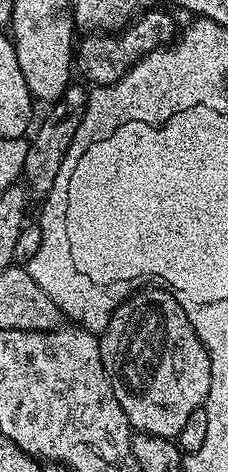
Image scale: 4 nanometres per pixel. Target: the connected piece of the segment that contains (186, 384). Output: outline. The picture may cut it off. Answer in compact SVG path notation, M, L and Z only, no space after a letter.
M162 286L153 287L154 288L139 287L137 289L137 291L139 290L138 293L135 291L133 294L127 295L119 308L110 315L110 321L106 329L101 332L98 345L100 346L102 361L106 367L106 373L112 382L112 390L116 394L116 402L120 402L120 410L124 410L131 429L138 434L176 438L180 434L180 430L184 430L184 422L188 422L188 417L192 415L192 410L196 410L205 405L206 399L208 398L208 390L212 386L212 366L208 358L208 350L200 342L200 338L196 333L194 333L192 322L188 322L188 318L184 314L180 302L175 298L174 293Z

